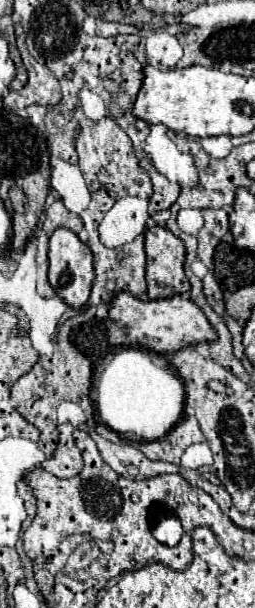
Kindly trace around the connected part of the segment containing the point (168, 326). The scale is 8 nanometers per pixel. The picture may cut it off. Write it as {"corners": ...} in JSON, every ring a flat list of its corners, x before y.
{"corners":[[119,293,113,299,113,307,109,309,109,319,105,321,107,337,111,345,125,345,125,347,141,347,151,349,153,353,173,353,185,347,193,347,199,343,217,341,217,331,205,317,205,313,191,301,181,295,171,299,157,299,157,301,141,301,129,293]]}

